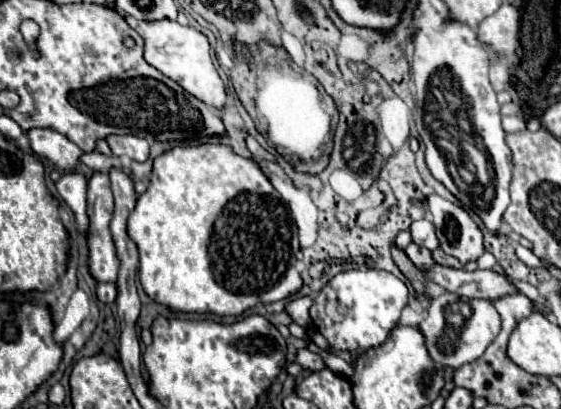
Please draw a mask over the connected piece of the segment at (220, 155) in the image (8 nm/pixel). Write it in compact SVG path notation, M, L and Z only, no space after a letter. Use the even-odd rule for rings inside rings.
M190 144L190 146L174 146L166 152L162 152L156 160L154 160L154 168L152 168L152 178L150 178L150 188L138 196L136 208L128 218L128 234L130 238L138 244L140 250L140 282L144 292L164 304L170 306L174 312L212 312L218 316L238 316L244 310L256 306L256 304L268 304L274 300L284 300L290 294L294 294L296 290L300 290L302 286L302 278L296 270L296 252L300 250L298 246L298 228L294 218L290 216L286 202L282 200L282 196L276 192L276 188L270 184L270 180L262 174L260 166L244 156L238 156L230 146L226 144Z

